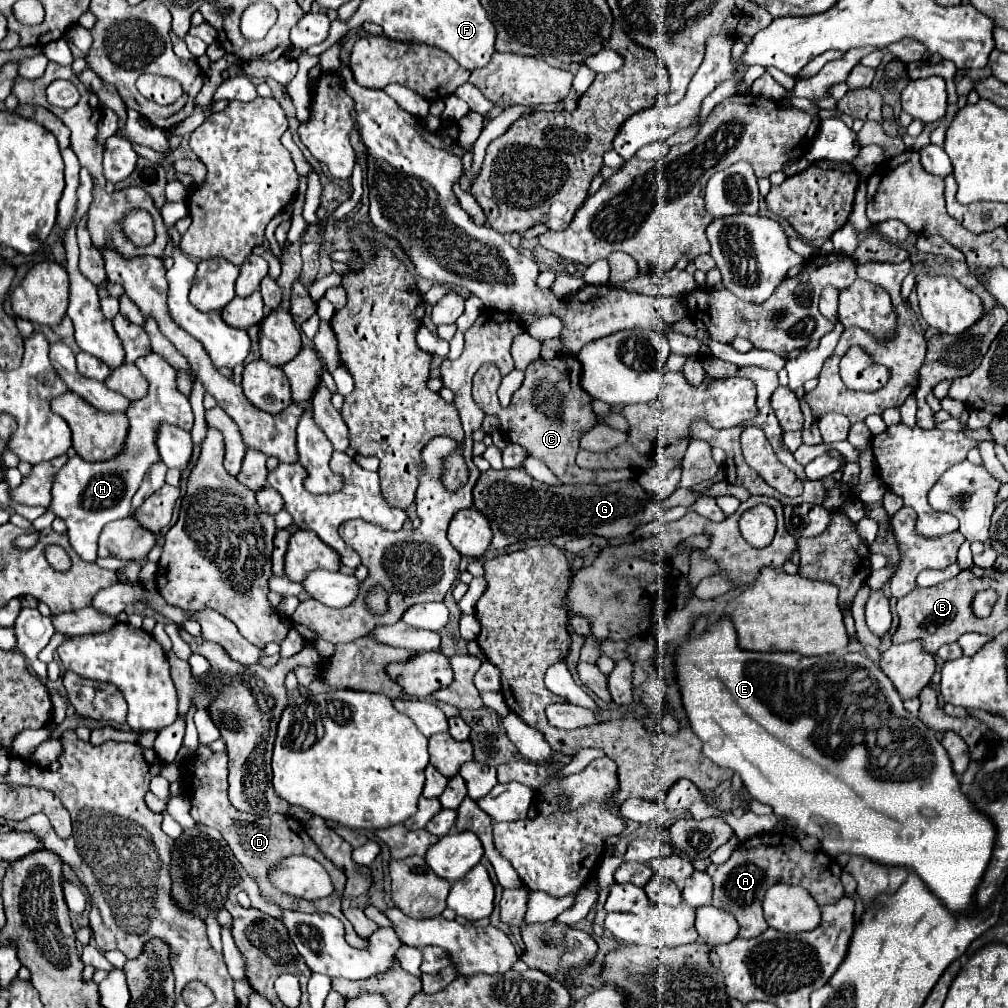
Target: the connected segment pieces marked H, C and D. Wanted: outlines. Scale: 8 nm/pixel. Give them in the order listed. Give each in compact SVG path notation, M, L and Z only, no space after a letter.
M157 353L139 357L135 365L149 381L149 393L143 399L133 401L129 407L127 417L131 427L121 455L117 455L111 461L99 461L99 463L87 463L79 455L75 455L55 475L53 481L53 491L51 491L53 501L49 509L55 513L55 517L61 517L65 521L71 547L85 561L97 559L97 539L101 529L109 521L125 519L131 515L131 499L139 489L143 475L155 461L159 461L159 453L155 447L157 425L173 423L177 427L187 427L187 431L191 431L193 427L193 413L189 399L183 393L179 393L175 387L175 369Z
M559 355L553 359L539 357L525 369L523 385L513 393L511 405L491 413L491 405L479 405L487 415L497 415L499 431L507 435L509 443L517 443L535 459L541 459L561 483L567 485L605 485L611 481L629 479L629 475L619 475L615 471L589 471L575 463L579 451L579 439L597 423L597 415L591 409L593 397L581 387L581 365L577 357Z
M223 751L223 753L215 753L207 763L197 763L197 759L193 759L189 763L187 761L183 763L183 773L185 771L193 771L193 777L191 777L191 783L189 783L189 795L191 795L191 805L193 805L191 807L193 819L199 821L199 823L203 823L203 825L209 825L209 827L215 827L217 831L221 831L223 839L227 841L227 845L231 847L233 855L239 859L239 863L243 865L243 869L257 881L261 897L265 897L267 901L279 905L281 909L293 909L293 911L305 911L305 913L325 911L325 913L335 915L345 925L347 943L351 947L363 949L367 945L367 939L361 939L355 933L355 929L351 927L351 923L343 917L339 897L325 897L325 899L319 899L319 901L303 901L303 899L297 899L297 897L289 897L287 893L277 893L277 889L273 889L273 883L269 881L269 865L277 865L277 861L281 861L281 859L285 859L289 855L295 855L295 853L309 855L309 857L321 861L323 865L327 865L327 869L333 871L329 875L333 877L333 883L335 883L337 889L345 887L345 875L341 871L337 871L331 863L327 863L327 859L321 855L321 851L317 849L317 845L305 833L305 827L299 821L295 821L293 817L283 815L283 813L275 813L273 817L267 817L267 819L257 819L257 817L251 817L251 821L243 819L241 813L237 809L233 809L233 805L227 799L229 786L228 761L228 755Z

